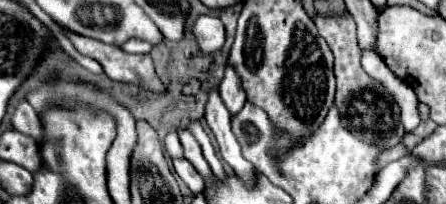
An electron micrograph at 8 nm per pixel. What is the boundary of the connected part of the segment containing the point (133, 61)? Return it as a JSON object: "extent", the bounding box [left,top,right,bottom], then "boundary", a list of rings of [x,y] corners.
{"extent":[61,27,163,91],"boundary":[[[61,27],[65,37],[75,45],[81,55],[97,59],[105,75],[115,81],[129,81],[129,83],[143,83],[153,91],[163,91],[163,83],[159,81],[151,55],[129,55],[121,51],[117,45],[105,45],[103,41],[93,41],[91,37],[81,37],[77,33],[69,33],[69,29]]]}

